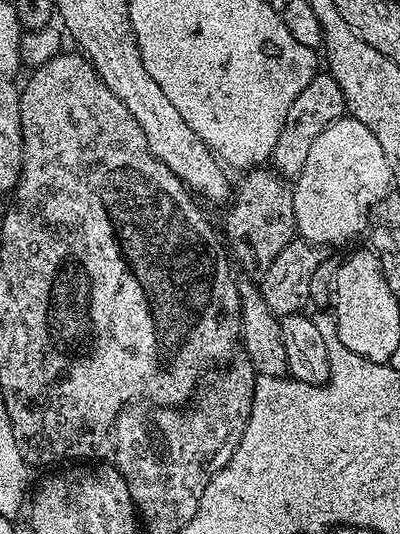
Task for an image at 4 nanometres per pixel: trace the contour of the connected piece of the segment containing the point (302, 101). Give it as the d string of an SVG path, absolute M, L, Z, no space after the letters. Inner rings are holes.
M320 70L312 75L309 86L305 86L305 90L301 90L301 94L295 95L293 106L288 108L289 114L285 118L285 126L281 128L281 138L277 138L277 146L271 148L269 164L280 176L294 178L301 174L301 170L305 166L305 157L309 155L309 146L313 146L313 138L317 138L317 134L321 134L321 130L325 130L333 121L347 112L347 103L337 78L333 78L331 73L326 70Z

